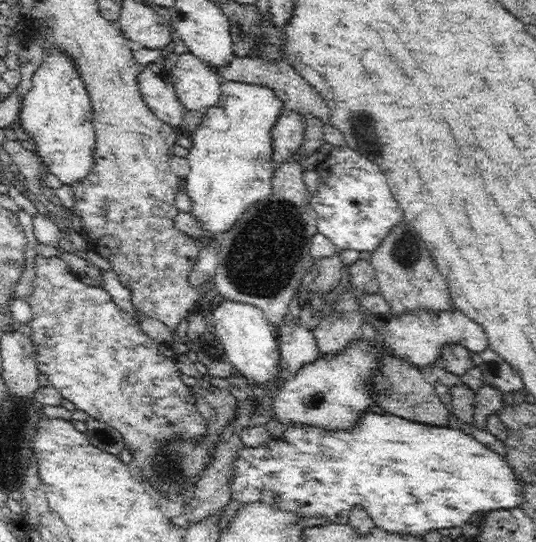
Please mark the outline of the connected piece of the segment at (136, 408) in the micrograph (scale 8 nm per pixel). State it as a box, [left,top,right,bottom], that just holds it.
[27,256,206,504]

